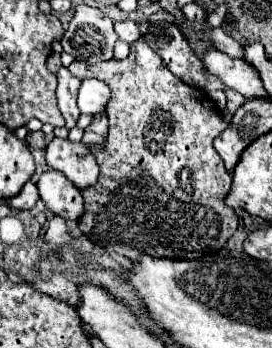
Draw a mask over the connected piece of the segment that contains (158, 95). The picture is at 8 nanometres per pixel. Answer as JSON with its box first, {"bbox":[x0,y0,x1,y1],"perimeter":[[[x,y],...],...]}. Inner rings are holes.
{"bbox":[68,35,238,261],"perimeter":[[[142,35],[130,45],[130,55],[124,61],[90,65],[84,60],[75,60],[68,67],[72,75],[80,79],[100,79],[112,91],[112,99],[106,107],[110,121],[108,137],[102,147],[90,147],[100,165],[100,177],[92,189],[82,191],[84,215],[78,219],[78,229],[94,245],[130,261],[138,261],[142,255],[154,259],[198,259],[204,253],[226,247],[226,241],[238,227],[236,213],[224,203],[232,177],[212,147],[214,137],[228,127],[228,121],[222,119],[204,91],[182,83],[158,59]]]}

